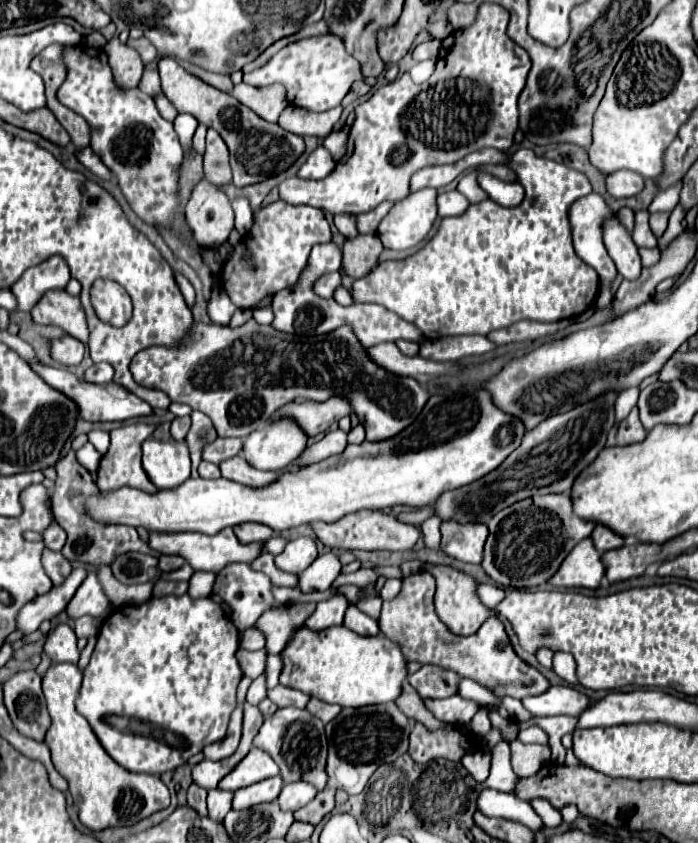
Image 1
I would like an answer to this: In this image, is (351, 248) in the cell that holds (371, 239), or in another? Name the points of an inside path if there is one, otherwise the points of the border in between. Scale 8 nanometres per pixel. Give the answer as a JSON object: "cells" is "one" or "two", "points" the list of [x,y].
{"cells":"one","points":[[361,245]]}

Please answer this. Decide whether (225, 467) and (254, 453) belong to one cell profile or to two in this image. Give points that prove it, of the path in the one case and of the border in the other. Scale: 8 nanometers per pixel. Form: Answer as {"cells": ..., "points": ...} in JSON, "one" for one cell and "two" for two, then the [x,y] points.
{"cells":"two","points":[[241,454],[245,457],[245,460],[251,466],[253,466],[253,468],[258,468],[262,471],[283,472]]}

